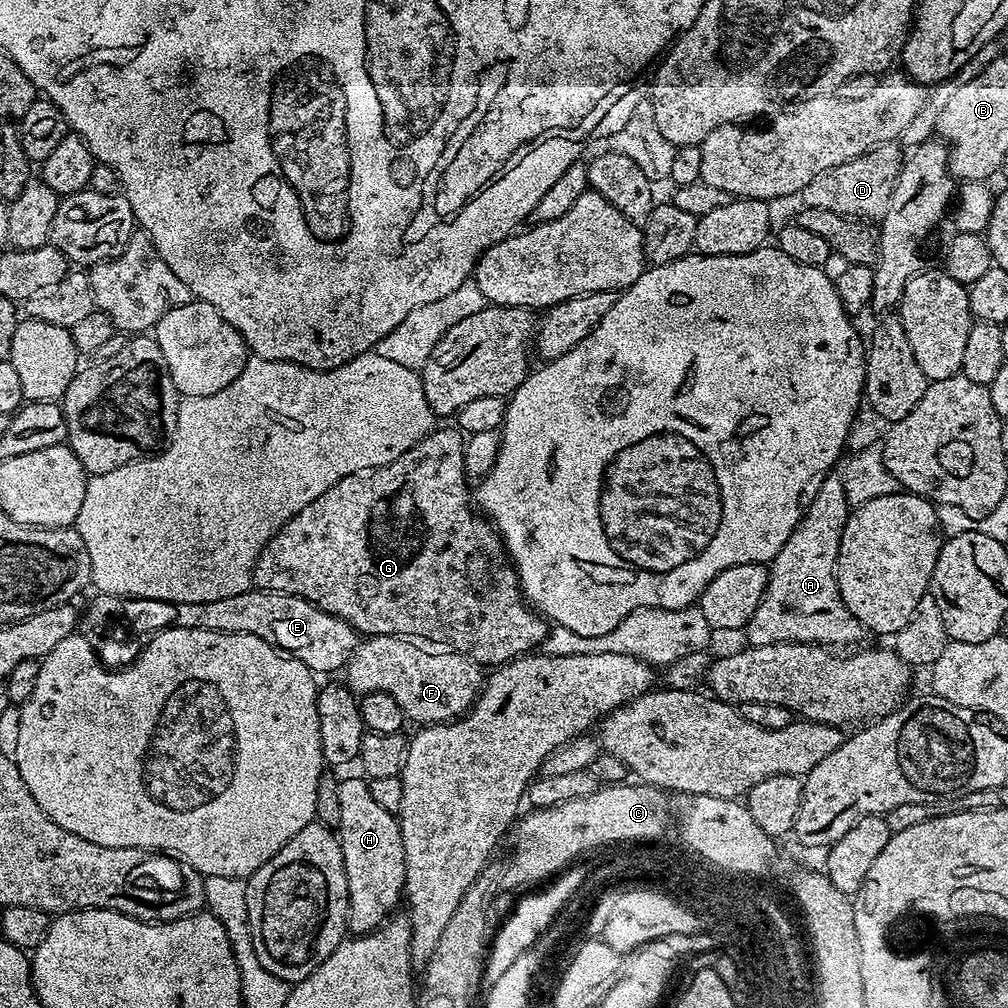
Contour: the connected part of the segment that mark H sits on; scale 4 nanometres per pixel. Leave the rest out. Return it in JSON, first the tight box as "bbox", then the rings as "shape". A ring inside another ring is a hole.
{"bbox":[338,776,406,936],"shape":[[[357,776],[339,781],[338,806],[342,806],[342,818],[338,835],[346,866],[348,932],[356,936],[367,936],[368,933],[383,928],[389,917],[399,909],[396,907],[399,904],[401,907],[406,858],[399,819],[378,806],[378,802],[374,802],[368,789],[369,781]]]}

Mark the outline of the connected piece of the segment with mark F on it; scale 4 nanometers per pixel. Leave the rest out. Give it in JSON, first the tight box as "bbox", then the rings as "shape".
{"bbox":[346,636,482,726],"shape":[[[370,636],[357,643],[348,659],[347,672],[346,684],[353,692],[390,694],[416,726],[443,724],[463,716],[476,703],[482,687],[481,665],[457,652],[429,650],[402,636]]]}

